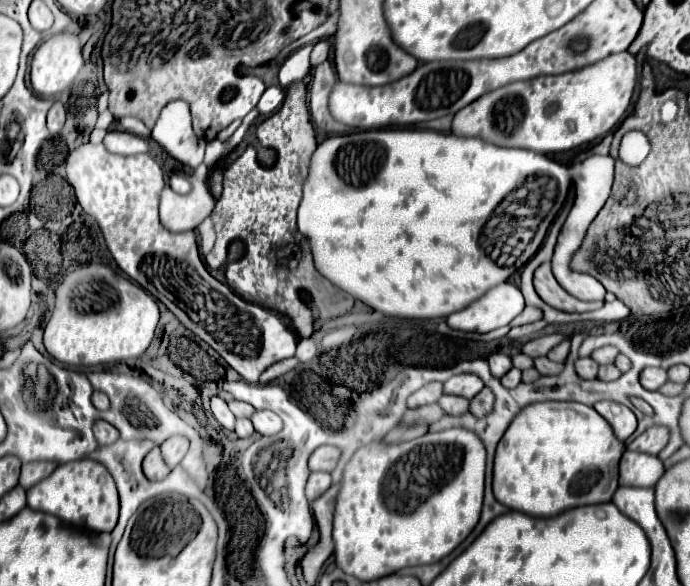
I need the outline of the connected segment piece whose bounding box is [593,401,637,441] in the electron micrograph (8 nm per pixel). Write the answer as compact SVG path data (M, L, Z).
M599 401L593 407L613 427L617 439L627 441L637 429L637 417L629 407L615 401Z

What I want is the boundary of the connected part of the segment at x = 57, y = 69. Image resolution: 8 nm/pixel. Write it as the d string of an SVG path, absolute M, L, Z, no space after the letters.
M57 33L43 41L31 59L31 87L39 97L57 97L69 89L83 67L81 43L73 33Z

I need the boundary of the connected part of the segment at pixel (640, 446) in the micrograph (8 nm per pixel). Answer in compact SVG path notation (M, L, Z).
M651 427L645 433L641 433L637 439L633 439L627 445L627 449L657 455L665 445L667 445L667 429L665 427Z

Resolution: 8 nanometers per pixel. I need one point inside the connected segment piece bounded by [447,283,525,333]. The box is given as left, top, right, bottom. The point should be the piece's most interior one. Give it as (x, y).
(499, 306)

